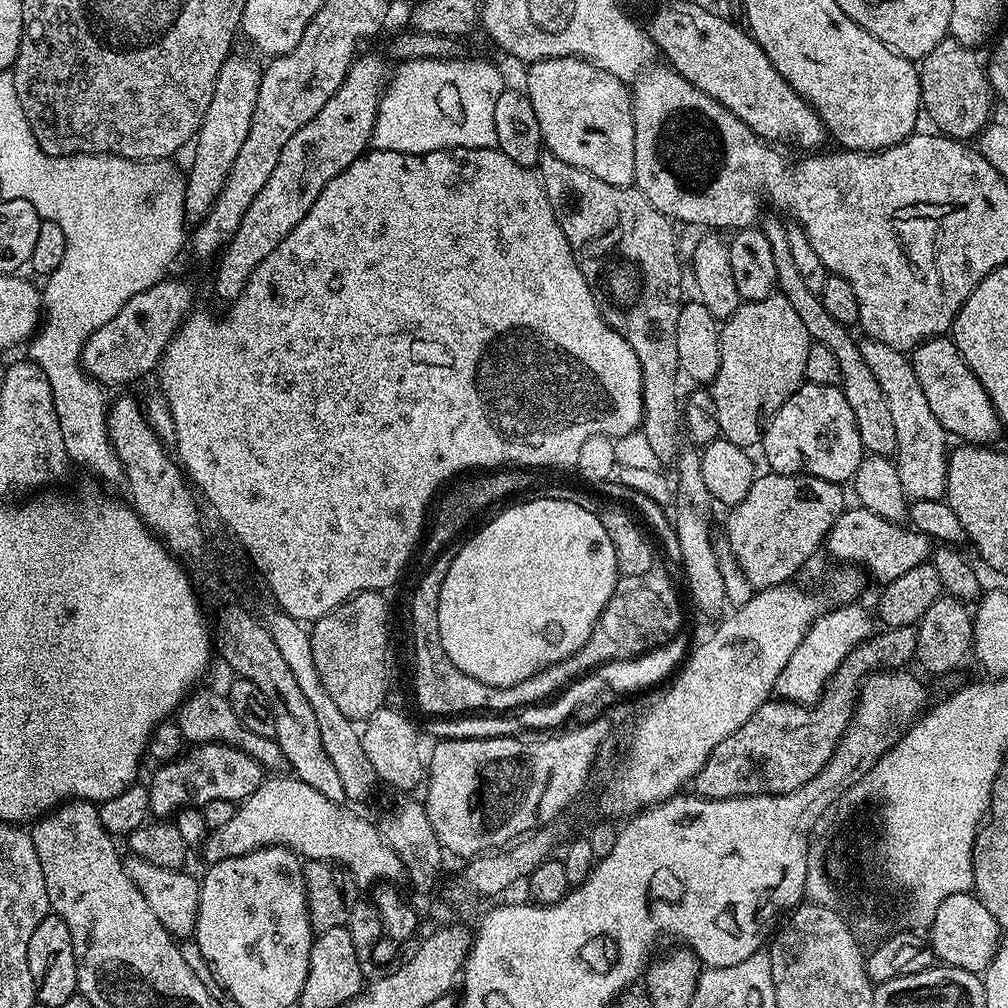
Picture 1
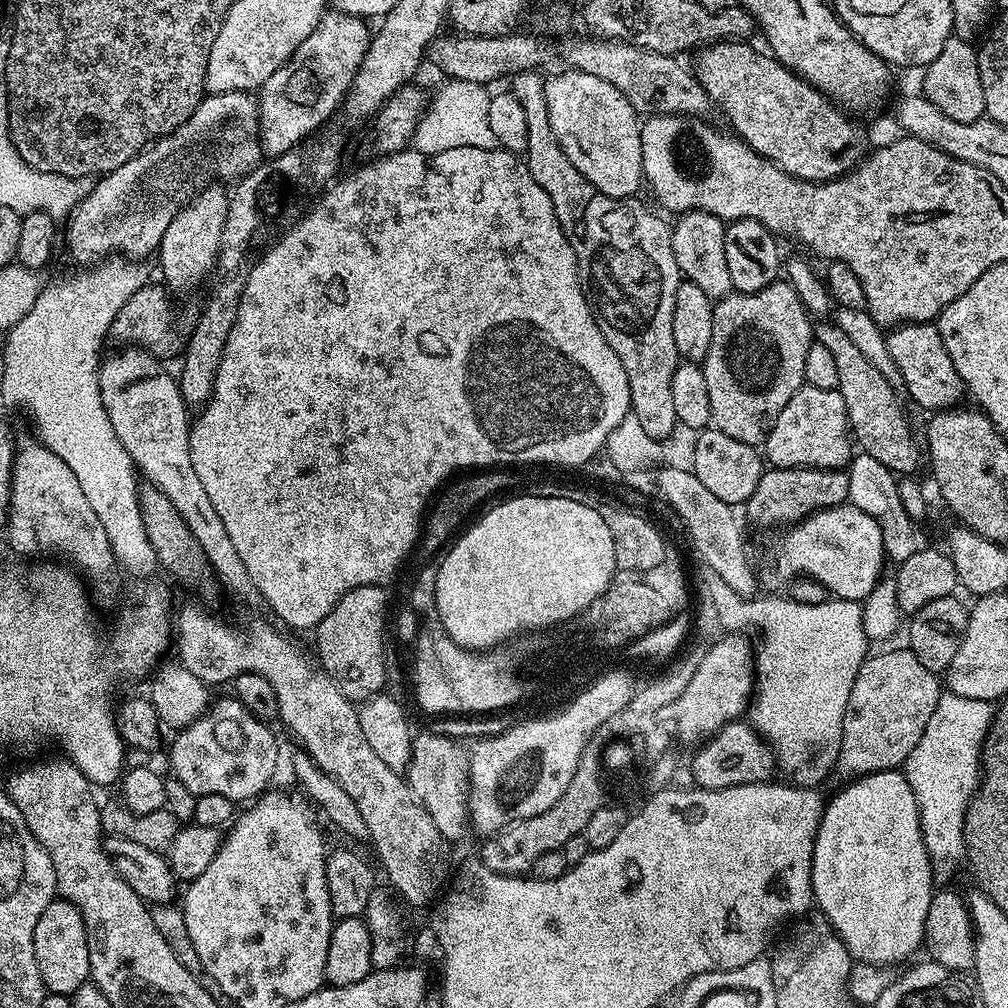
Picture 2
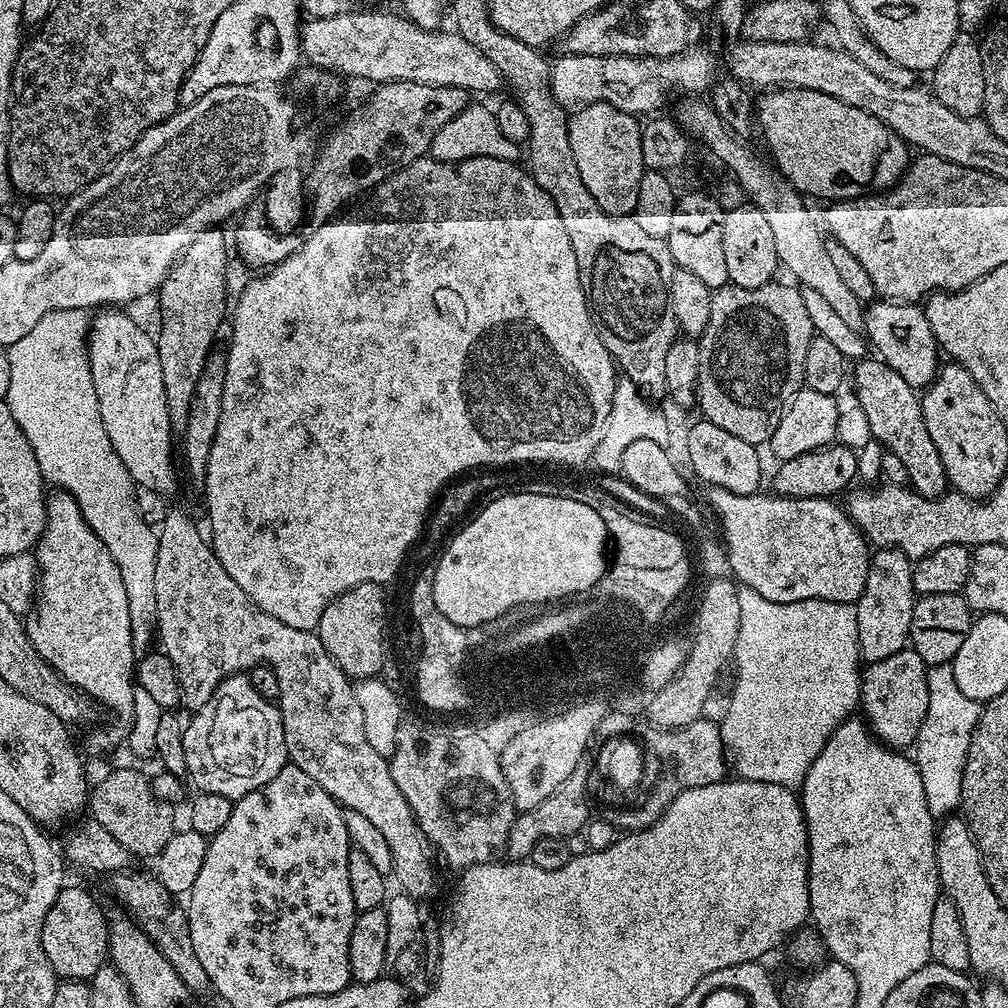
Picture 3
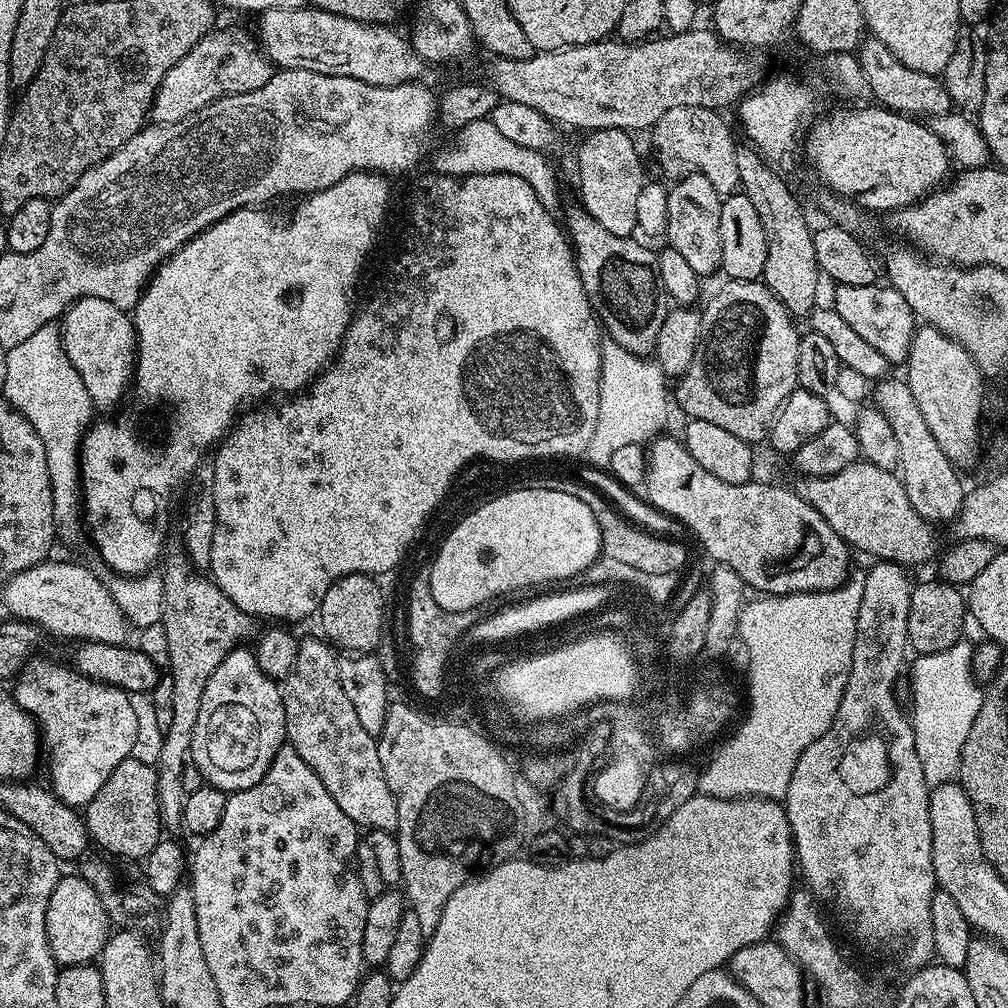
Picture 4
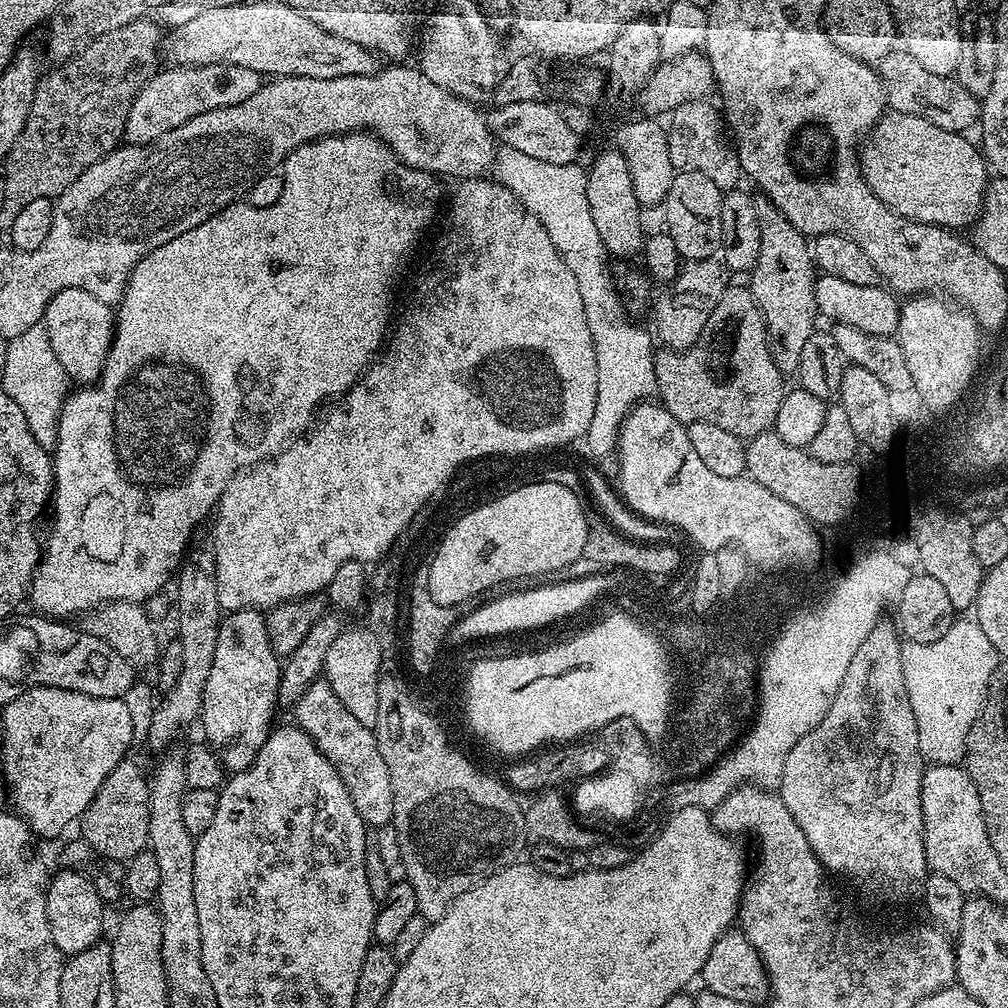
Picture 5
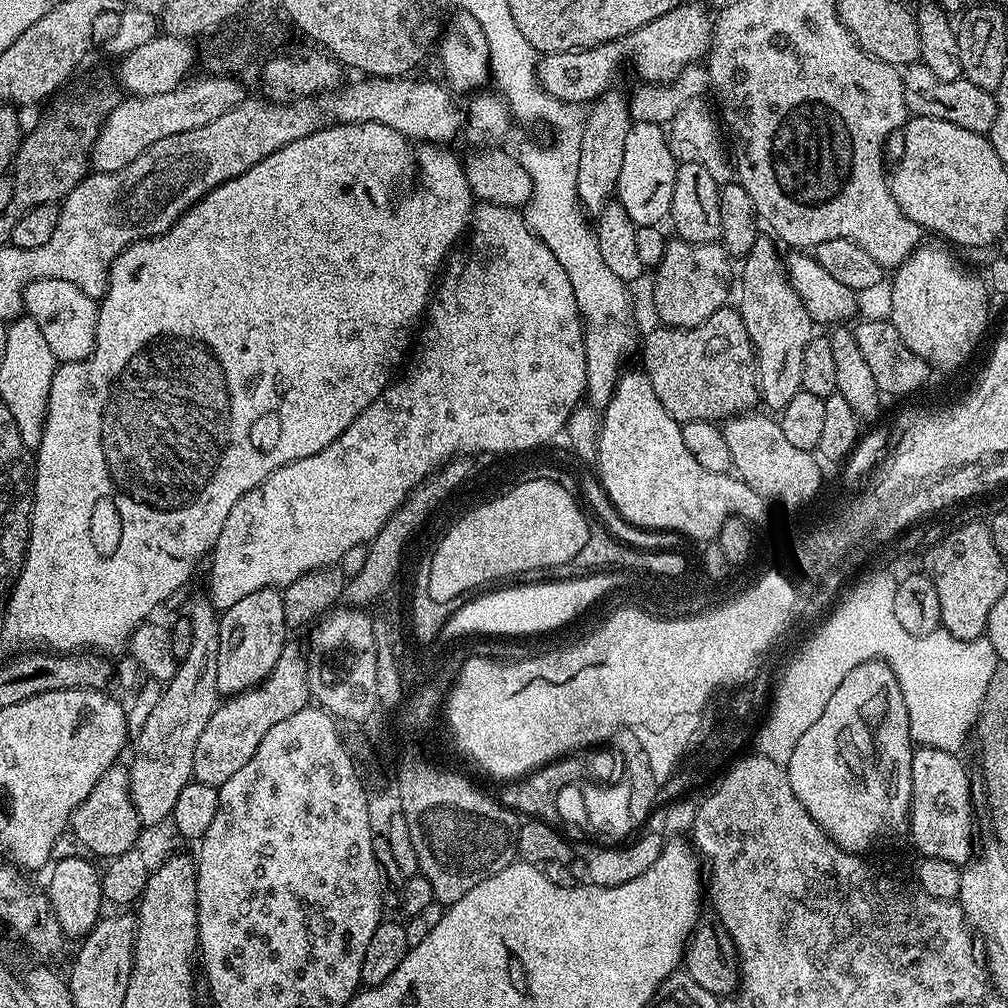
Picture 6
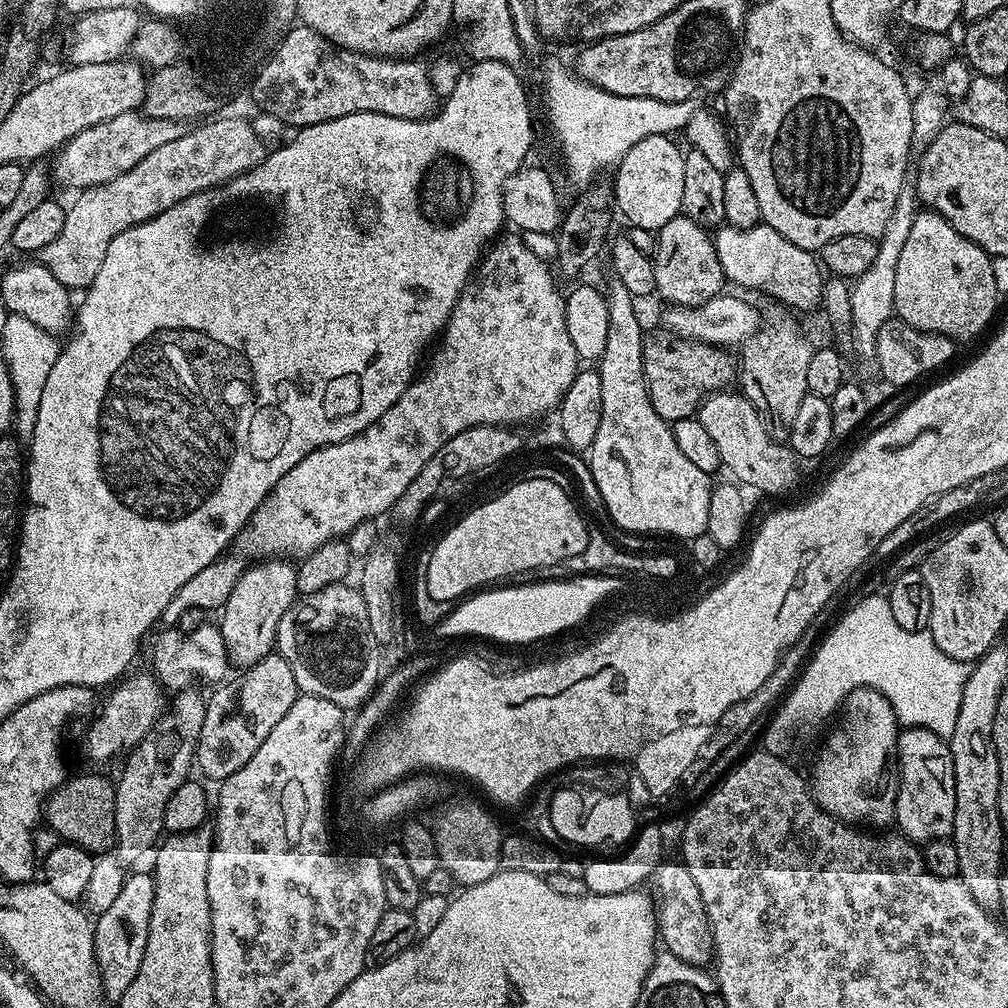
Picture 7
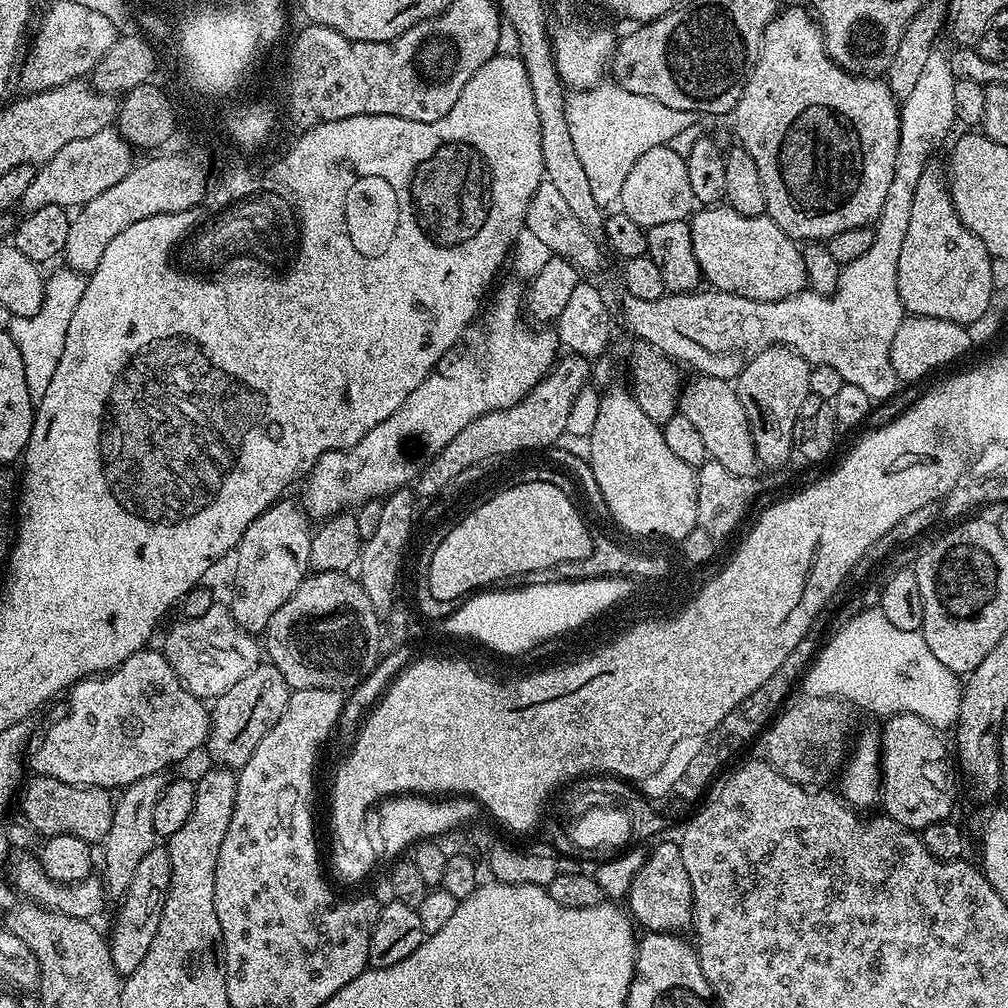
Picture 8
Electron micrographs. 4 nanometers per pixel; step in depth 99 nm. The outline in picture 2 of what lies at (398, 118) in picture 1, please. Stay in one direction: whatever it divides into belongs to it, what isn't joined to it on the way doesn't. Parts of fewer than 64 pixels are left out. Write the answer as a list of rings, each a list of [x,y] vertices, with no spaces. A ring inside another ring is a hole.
[[[449,79],[431,97],[414,137],[415,151],[433,156],[454,146],[497,147],[494,130],[490,130],[490,92],[483,84]]]

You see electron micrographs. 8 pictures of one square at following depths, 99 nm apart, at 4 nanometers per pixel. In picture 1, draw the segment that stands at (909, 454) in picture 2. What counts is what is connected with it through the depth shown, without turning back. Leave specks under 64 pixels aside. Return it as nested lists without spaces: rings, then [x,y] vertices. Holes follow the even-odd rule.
[[[772,216],[762,224],[766,239],[770,241],[770,255],[774,258],[774,274],[779,295],[790,302],[790,306],[798,314],[802,326],[806,326],[806,334],[810,334],[813,342],[827,346],[838,358],[838,367],[842,370],[839,387],[842,389],[846,402],[850,402],[850,410],[854,410],[854,422],[858,422],[858,434],[862,438],[865,453],[874,456],[895,457],[898,434],[894,434],[894,418],[886,406],[886,398],[882,394],[882,386],[878,386],[878,378],[870,374],[870,366],[860,353],[857,337],[852,337],[849,329],[838,318],[833,318],[822,306],[818,293],[806,286],[798,265],[794,262],[794,254],[790,251],[787,223],[783,224],[778,217]]]

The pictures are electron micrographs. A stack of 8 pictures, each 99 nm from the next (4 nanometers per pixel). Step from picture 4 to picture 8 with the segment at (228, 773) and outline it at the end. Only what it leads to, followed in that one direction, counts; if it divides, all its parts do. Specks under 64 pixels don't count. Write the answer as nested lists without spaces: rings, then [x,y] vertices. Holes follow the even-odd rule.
[[[281,498],[276,503],[271,504],[266,511],[258,514],[250,526],[246,526],[246,534],[242,534],[240,543],[234,549],[236,556],[236,593],[232,596],[230,607],[232,617],[238,622],[240,628],[245,628],[247,632],[260,634],[267,629],[270,618],[298,590],[298,586],[309,575],[310,569],[310,542],[312,541],[313,529],[308,528],[310,517],[303,507],[295,499]]]

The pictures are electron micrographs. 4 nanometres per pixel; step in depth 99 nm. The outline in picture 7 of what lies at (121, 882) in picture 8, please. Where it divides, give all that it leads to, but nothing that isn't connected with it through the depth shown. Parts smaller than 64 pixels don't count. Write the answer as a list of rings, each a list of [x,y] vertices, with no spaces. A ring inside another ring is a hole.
[[[191,686],[177,691],[173,700],[171,697],[167,715],[152,731],[145,734],[143,742],[136,745],[123,761],[125,764],[120,772],[120,780],[115,781],[114,852],[125,865],[132,866],[135,860],[142,859],[148,851],[149,855],[157,847],[164,832],[166,802],[170,802],[174,790],[178,790],[178,786],[189,779],[191,772],[188,771],[194,768],[196,741],[200,738],[202,722],[206,718],[205,693],[195,692],[196,690]]]

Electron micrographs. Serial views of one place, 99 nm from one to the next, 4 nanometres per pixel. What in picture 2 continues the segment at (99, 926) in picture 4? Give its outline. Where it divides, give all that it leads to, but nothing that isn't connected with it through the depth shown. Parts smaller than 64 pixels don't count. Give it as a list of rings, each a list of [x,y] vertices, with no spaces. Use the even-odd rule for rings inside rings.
[[[55,899],[46,910],[42,910],[42,918],[38,918],[38,926],[34,926],[34,958],[38,962],[38,974],[42,974],[42,982],[48,992],[71,996],[82,985],[90,980],[90,950],[86,926],[82,922],[82,914],[69,900]]]

